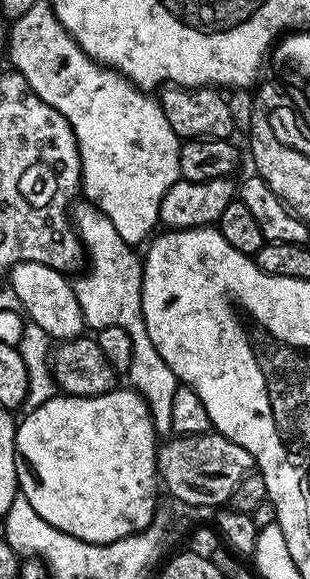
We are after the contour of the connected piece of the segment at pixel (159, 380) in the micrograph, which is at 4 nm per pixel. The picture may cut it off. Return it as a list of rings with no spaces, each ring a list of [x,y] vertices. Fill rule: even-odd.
[[[84,200],[78,201],[77,204],[73,210],[72,225],[85,248],[88,269],[80,275],[82,278],[74,281],[72,285],[79,300],[79,308],[85,317],[86,327],[96,332],[114,326],[123,328],[123,332],[131,336],[133,351],[131,368],[127,372],[128,385],[145,398],[147,408],[151,412],[154,432],[158,436],[172,435],[171,411],[175,405],[175,392],[179,383],[175,372],[171,372],[163,356],[159,356],[155,344],[151,342],[151,336],[147,336],[147,324],[141,307],[142,255],[134,247],[128,246],[123,236],[119,236],[119,232],[115,232],[115,224],[111,224],[111,220],[107,220],[107,216],[103,216],[97,206]]]

